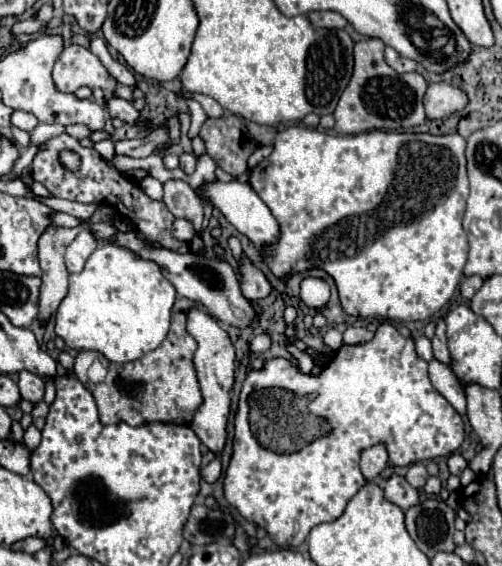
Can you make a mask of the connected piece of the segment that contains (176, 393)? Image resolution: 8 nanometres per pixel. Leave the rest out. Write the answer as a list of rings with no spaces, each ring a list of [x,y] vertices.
[[[173,313],[171,329],[165,341],[145,357],[137,361],[129,361],[123,365],[109,363],[107,379],[99,385],[87,381],[87,369],[93,359],[101,359],[107,365],[107,359],[97,355],[95,351],[79,351],[75,357],[75,377],[93,393],[95,403],[99,407],[99,421],[103,425],[125,421],[131,427],[143,423],[175,423],[175,425],[189,425],[197,407],[203,403],[197,373],[193,367],[193,353],[195,353],[195,339],[185,329],[185,313]]]

